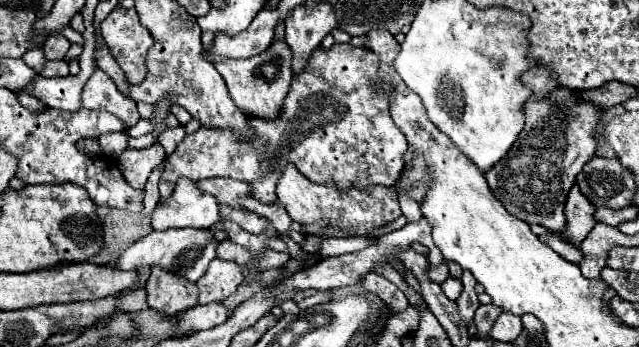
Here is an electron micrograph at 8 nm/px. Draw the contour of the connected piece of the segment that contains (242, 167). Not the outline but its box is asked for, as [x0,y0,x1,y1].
[159,44,407,204]

